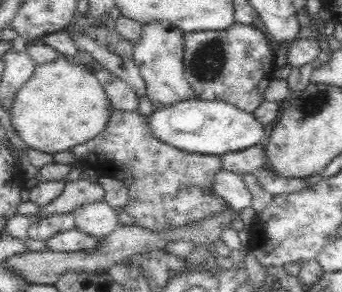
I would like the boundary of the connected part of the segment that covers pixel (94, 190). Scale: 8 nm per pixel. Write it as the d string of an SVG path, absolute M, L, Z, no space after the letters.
M87 178L66 181L62 193L54 201L50 201L48 205L40 206L40 212L31 217L34 219L36 216L72 213L80 205L102 201L103 199L104 188L99 182L91 183Z

